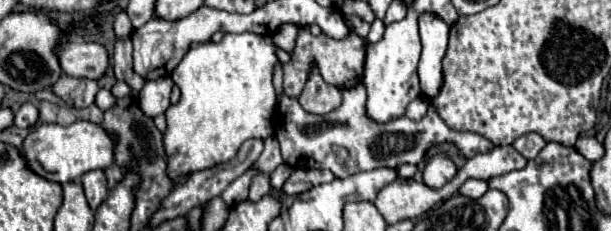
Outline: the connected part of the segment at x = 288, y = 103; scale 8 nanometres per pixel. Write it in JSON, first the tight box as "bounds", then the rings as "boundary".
{"bounds":[275,84,495,178],"boundary":[[[357,84],[351,90],[343,90],[343,104],[339,108],[335,108],[329,114],[315,116],[305,112],[297,102],[297,98],[289,98],[283,94],[275,114],[275,136],[281,144],[281,156],[285,164],[293,168],[319,168],[319,170],[325,168],[331,170],[337,178],[347,178],[351,174],[383,166],[397,168],[399,164],[417,164],[423,158],[425,150],[437,142],[447,142],[447,140],[455,142],[459,152],[467,158],[495,148],[481,134],[451,130],[437,116],[433,106],[429,106],[427,116],[419,122],[401,116],[381,124],[373,122],[365,114],[365,102],[367,102],[365,86]]]}

